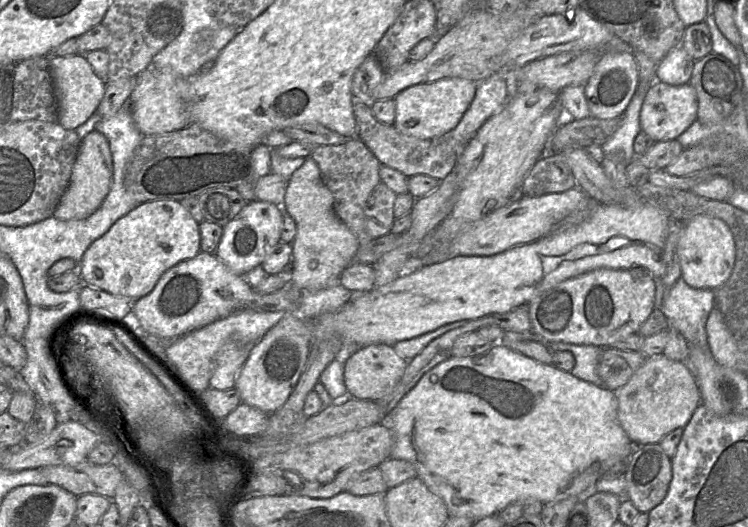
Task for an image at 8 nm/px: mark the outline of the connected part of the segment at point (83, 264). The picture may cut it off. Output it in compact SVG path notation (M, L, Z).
M154 200L140 203L118 219L108 232L95 240L85 251L77 271L82 285L95 286L115 296L134 302L149 294L160 277L178 263L195 257L201 246L199 223L176 200Z

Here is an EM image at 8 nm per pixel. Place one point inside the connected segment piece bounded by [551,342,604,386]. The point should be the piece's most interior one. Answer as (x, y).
(587, 357)

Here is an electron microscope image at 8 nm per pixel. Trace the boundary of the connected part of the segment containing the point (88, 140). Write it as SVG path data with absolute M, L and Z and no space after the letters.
M92 130L80 139L68 186L61 196L53 216L59 220L80 220L89 217L106 198L113 176L113 161L106 137Z

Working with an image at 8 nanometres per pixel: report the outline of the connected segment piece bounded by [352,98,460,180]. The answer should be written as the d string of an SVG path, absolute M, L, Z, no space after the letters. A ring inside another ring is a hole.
M353 99L353 113L359 125L361 141L385 166L392 167L406 176L429 175L436 179L447 177L457 163L460 155L458 142L450 135L420 139L400 133L394 125L385 125L374 117L369 100Z

